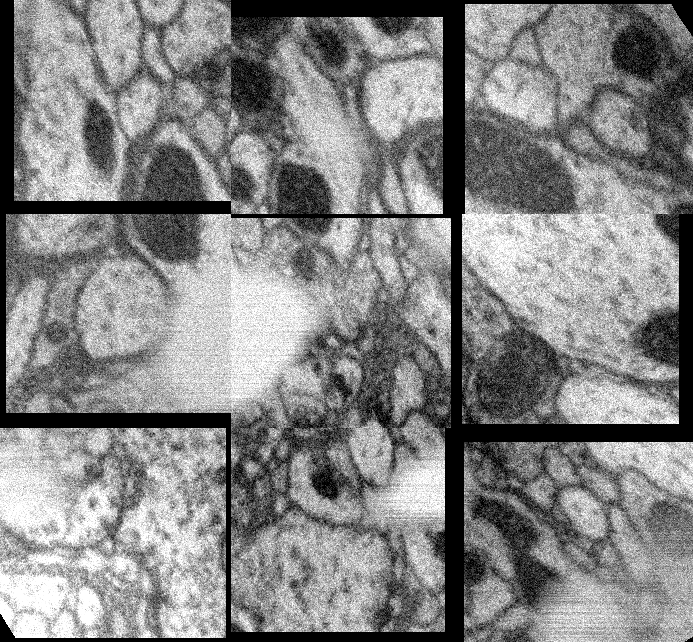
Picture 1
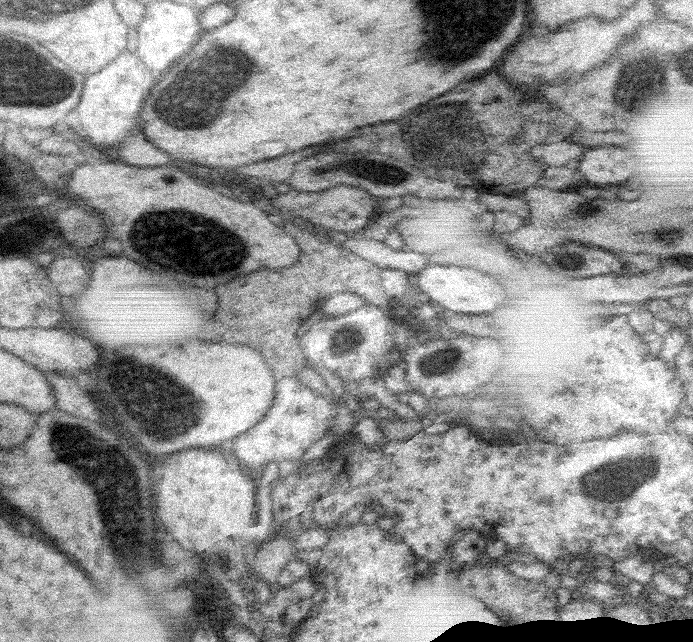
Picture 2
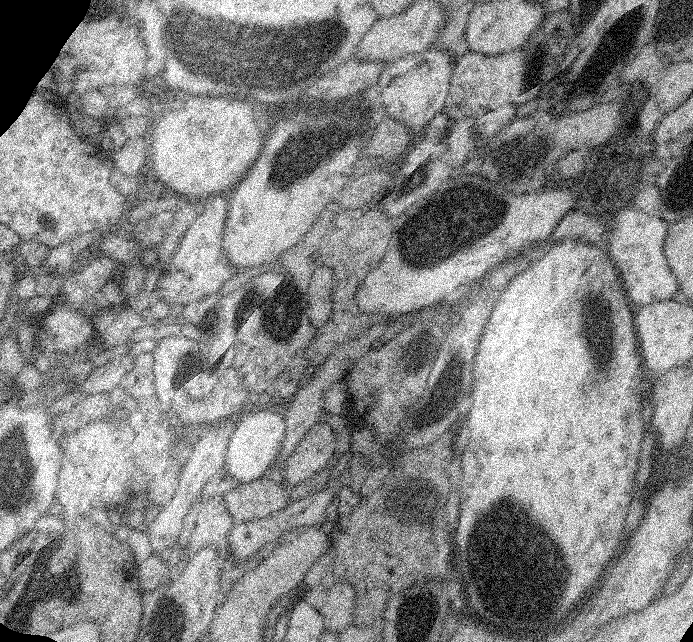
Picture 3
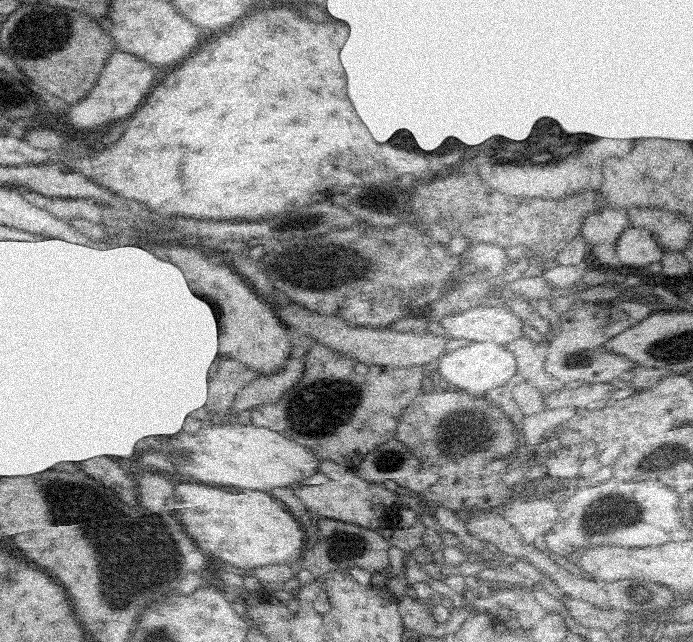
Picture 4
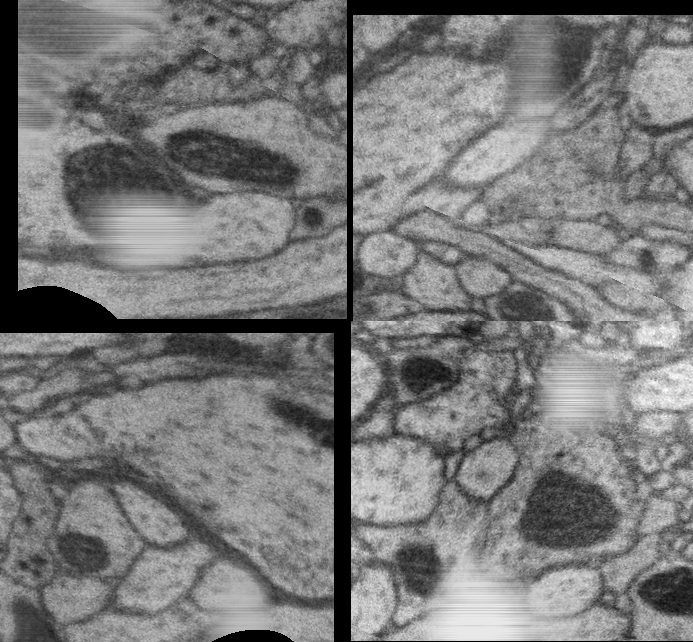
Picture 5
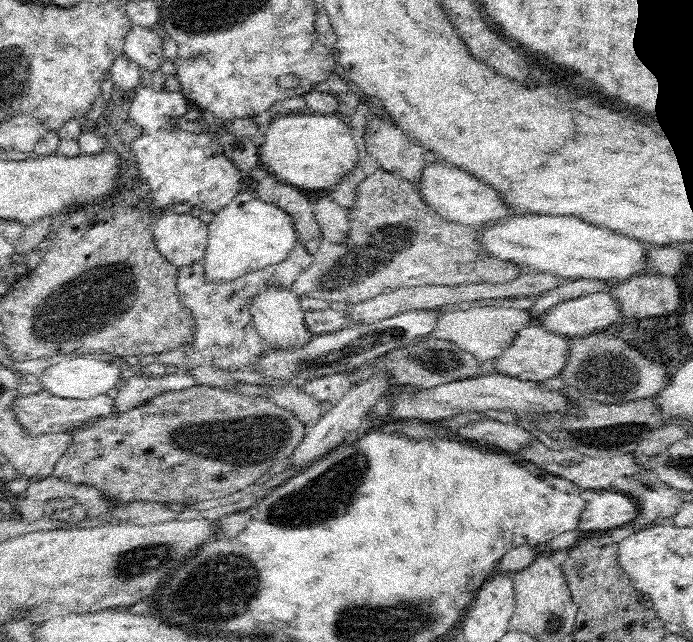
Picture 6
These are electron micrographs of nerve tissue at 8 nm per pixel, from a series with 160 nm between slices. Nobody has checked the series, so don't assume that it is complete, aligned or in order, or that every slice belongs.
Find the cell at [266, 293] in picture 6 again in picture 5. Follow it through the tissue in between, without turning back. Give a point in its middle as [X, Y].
[372, 601]

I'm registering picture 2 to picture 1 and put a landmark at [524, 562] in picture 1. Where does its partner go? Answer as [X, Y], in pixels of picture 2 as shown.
[612, 233]

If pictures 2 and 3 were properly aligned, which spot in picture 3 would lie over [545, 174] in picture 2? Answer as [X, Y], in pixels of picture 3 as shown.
[329, 564]

